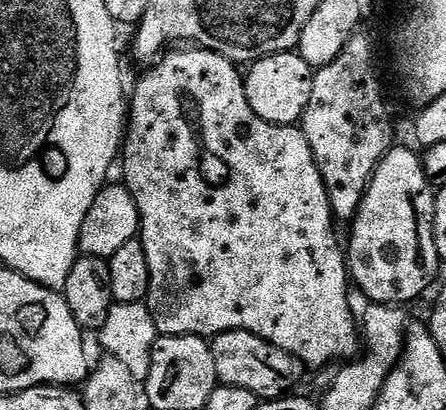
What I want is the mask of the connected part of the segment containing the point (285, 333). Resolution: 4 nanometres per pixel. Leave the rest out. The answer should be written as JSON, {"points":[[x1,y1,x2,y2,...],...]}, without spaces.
{"points":[[173,49,162,54,146,71,149,72,138,81,133,93,131,91,131,102,127,107,127,130,123,140,123,185,133,194,139,209,139,238,143,253,147,253,147,269,151,273,145,303,149,306,158,332,161,335,216,337,225,331,250,331,252,335,274,343,288,355,293,355,306,368,325,367,332,359,352,360,359,351,359,323,355,315,353,319,353,307,349,304,351,276,347,270,347,255,342,244,341,247,337,244,337,235,333,232,335,216,329,204,327,189,315,165,311,145,307,145,307,137,301,132,300,126,280,127,258,117,247,101,242,72,237,72,240,71,238,64,214,51]]}

